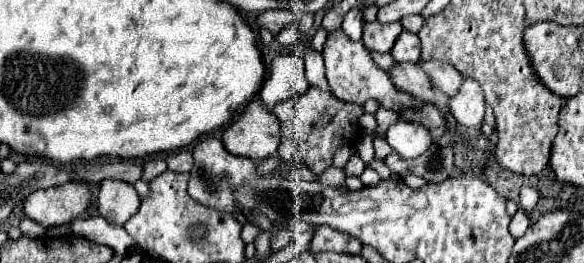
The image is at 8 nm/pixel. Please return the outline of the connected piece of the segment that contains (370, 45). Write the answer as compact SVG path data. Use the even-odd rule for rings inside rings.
M365 23L363 25L363 43L367 49L375 51L375 53L389 53L401 33L401 23Z

